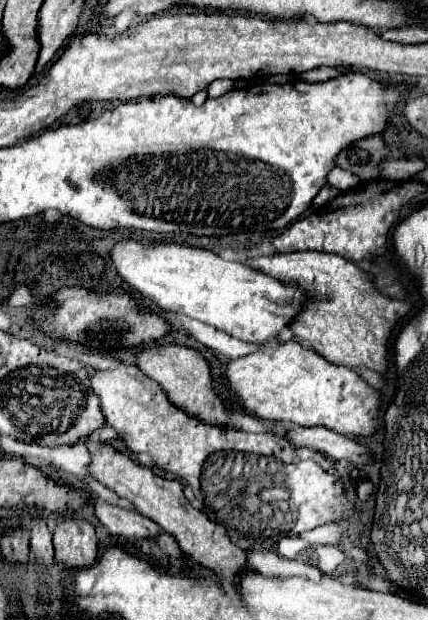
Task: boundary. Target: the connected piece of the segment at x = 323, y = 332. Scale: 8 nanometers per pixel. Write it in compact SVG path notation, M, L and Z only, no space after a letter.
M285 252L261 256L249 262L251 268L261 270L285 284L299 284L311 296L299 318L293 320L291 330L317 350L327 362L347 368L369 368L385 374L389 368L389 340L399 320L409 314L411 305L381 294L369 276L353 262L339 254L327 252Z

